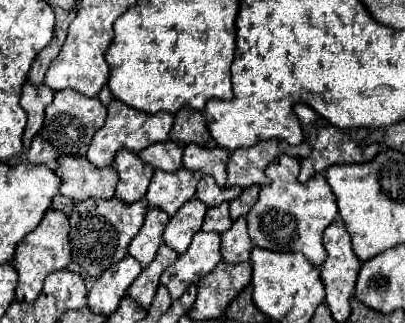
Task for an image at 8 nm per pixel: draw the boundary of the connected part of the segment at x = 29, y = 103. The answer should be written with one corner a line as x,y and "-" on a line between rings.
29,81
23,85
21,93
21,107
25,109
29,121
25,127
25,151
31,145
33,135
43,127
43,117
45,117
45,107
53,101
55,91
49,89
47,85
31,85

